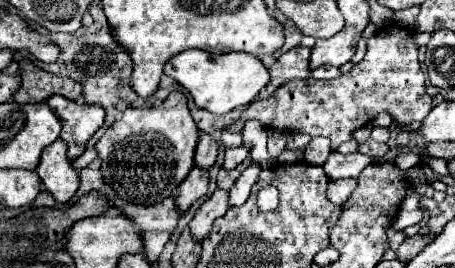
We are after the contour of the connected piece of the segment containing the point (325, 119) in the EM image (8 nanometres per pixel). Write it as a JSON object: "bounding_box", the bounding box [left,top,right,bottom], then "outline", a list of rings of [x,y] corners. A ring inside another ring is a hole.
{"bounding_box":[228,24,434,150],"outline":[[[388,24],[378,36],[368,40],[368,50],[362,62],[358,62],[348,74],[336,80],[292,80],[276,88],[276,92],[264,100],[252,102],[246,112],[228,126],[228,132],[240,132],[246,120],[256,118],[260,124],[270,124],[274,130],[290,134],[326,136],[330,138],[330,148],[336,150],[342,142],[352,140],[352,132],[366,126],[380,112],[388,112],[400,124],[422,122],[432,110],[434,102],[424,86],[424,74],[420,72],[418,46],[412,40],[408,28],[398,24]]]}

